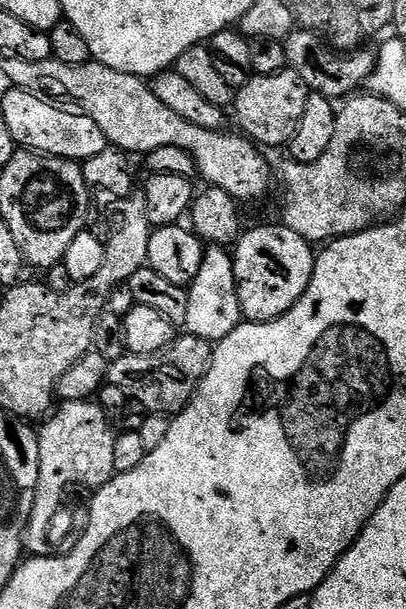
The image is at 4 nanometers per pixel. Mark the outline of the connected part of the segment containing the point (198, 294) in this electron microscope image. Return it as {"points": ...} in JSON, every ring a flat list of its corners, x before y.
{"points":[[212,245,205,250,200,271,196,279,188,286,188,319,185,332,211,343,224,340,237,325,243,324,242,308,236,287,234,258,229,248]]}

